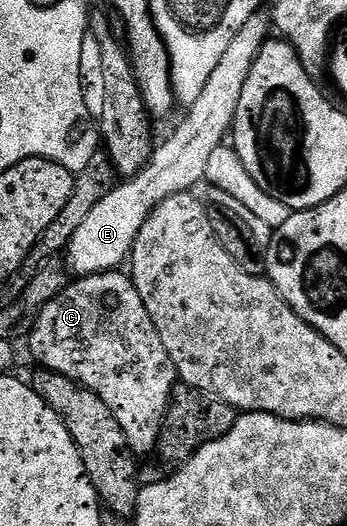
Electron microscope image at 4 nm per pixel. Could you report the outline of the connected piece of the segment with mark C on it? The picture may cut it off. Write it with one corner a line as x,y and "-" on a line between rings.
126,272
94,273
72,280
38,313
30,341
34,359
46,372
60,373
85,386
113,411
113,419
121,423
132,454
156,452
177,374
173,359
169,359
169,351
165,351
165,343
161,343
161,335
157,335
157,327
153,327
153,319
149,319
149,311
145,311
145,303
141,303
141,295
137,295
137,287

